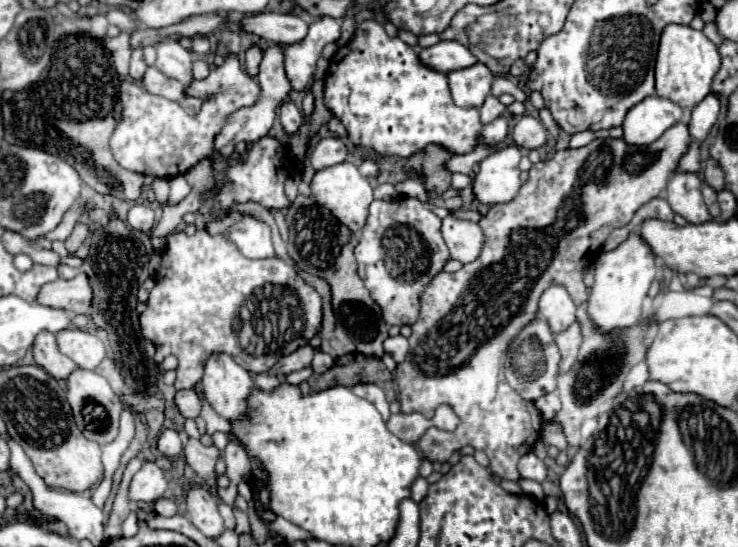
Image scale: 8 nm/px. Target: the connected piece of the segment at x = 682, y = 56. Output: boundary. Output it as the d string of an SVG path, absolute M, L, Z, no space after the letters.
M668 24L664 28L658 56L656 56L656 94L658 96L676 102L682 108L694 108L710 94L712 78L718 70L720 70L720 52L704 36L704 32L684 24Z

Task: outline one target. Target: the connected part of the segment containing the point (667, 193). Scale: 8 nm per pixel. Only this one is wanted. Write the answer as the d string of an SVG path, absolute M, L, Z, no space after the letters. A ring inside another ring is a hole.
M676 172L664 190L664 198L668 200L670 208L690 224L702 224L710 220L702 198L702 182L696 174Z

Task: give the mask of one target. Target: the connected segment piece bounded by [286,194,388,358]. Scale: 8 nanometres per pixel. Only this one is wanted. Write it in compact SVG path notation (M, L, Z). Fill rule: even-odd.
M298 194L292 208L288 210L290 222L290 240L288 254L292 260L310 274L324 278L332 288L332 308L338 322L348 330L350 338L356 344L356 352L364 356L382 358L382 342L388 338L388 324L382 320L380 306L370 298L362 280L356 274L354 248L358 244L358 236L352 234L344 224L340 224L332 212L320 206L312 196Z

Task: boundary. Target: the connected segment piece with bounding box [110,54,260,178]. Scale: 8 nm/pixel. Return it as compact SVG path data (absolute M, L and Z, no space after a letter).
M226 54L224 62L210 70L208 78L190 84L188 94L196 94L206 100L202 110L190 118L178 102L150 94L138 82L122 82L122 122L110 138L112 154L122 168L158 178L172 178L184 174L188 168L212 154L214 138L222 130L224 118L228 118L232 110L256 102L256 98L260 96L260 88L252 78L246 78L240 68L238 56Z

